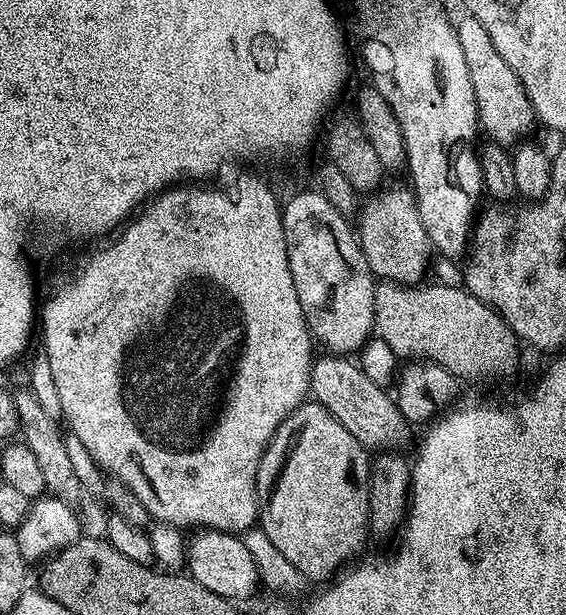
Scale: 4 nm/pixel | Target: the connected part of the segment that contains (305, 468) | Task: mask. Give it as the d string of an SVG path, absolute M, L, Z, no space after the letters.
M305 401L298 409L294 409L294 413L284 418L268 442L256 474L258 527L265 531L271 544L298 569L305 580L331 580L341 568L351 564L365 550L364 538L370 535L369 466L369 452L360 446L350 429L342 426L322 404L315 401Z

